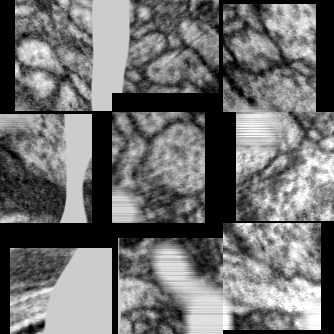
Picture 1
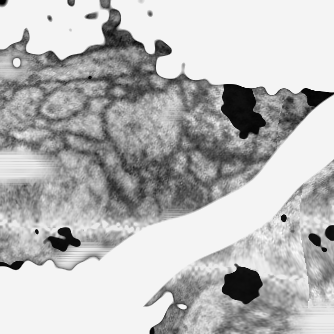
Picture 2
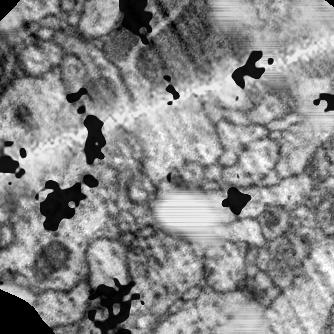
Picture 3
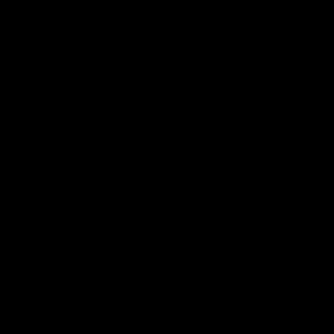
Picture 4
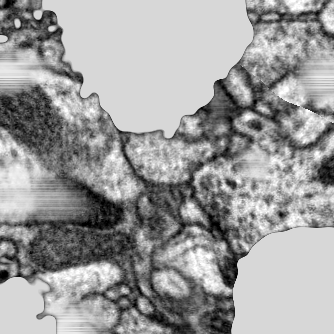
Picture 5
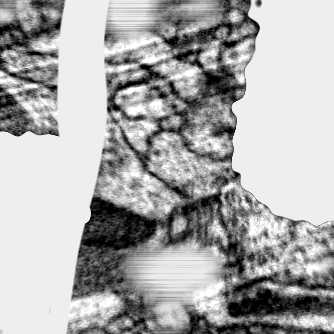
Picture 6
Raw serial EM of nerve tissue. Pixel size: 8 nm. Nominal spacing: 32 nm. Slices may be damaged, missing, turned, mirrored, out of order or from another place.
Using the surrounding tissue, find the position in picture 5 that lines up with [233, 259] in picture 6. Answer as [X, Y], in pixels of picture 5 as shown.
[218, 236]

